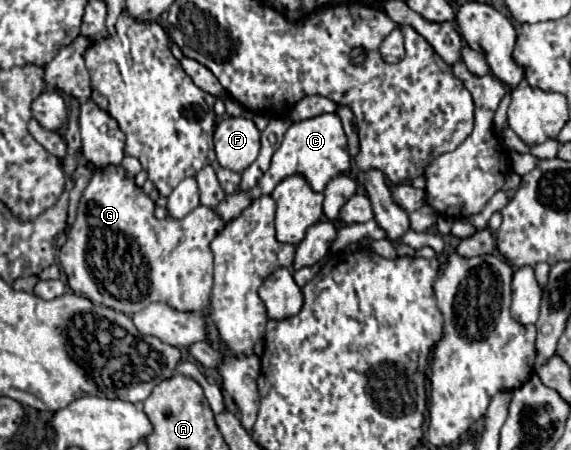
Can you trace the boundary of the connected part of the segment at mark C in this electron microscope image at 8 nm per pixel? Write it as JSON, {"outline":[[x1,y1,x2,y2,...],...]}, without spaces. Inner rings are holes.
{"outline":[[330,112,330,114,320,114,320,116,314,116,310,120,302,120,302,122,294,122,288,132,284,134,284,140,282,144,278,146,278,150,274,152,272,156,272,164,270,164,270,170,260,178,258,186,254,186,252,190,248,192,240,192,240,194,232,194,232,196,226,196,224,202,220,202,214,212,220,216,220,220,224,222,230,222,234,220,254,198,262,196,262,194,270,194,274,190,274,186,284,180,286,176,292,176,292,174,302,174,304,178,308,178,310,186,314,192,322,192,324,186,338,174,346,172,350,168,350,154,348,154,348,146,346,146,346,134,344,134,344,128,342,128,342,122,340,118]]}

